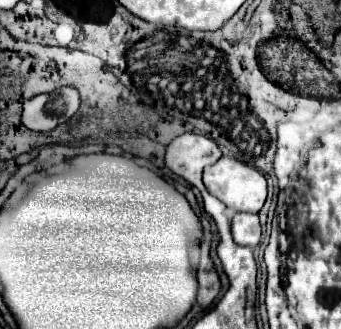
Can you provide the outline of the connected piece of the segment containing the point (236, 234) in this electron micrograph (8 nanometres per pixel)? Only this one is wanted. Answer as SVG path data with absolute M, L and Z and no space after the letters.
M236 213L232 217L232 237L238 245L258 247L260 243L260 223L254 213Z

